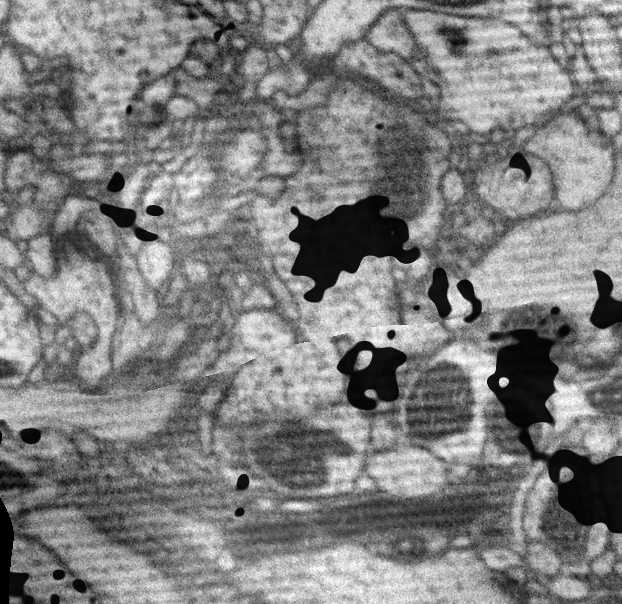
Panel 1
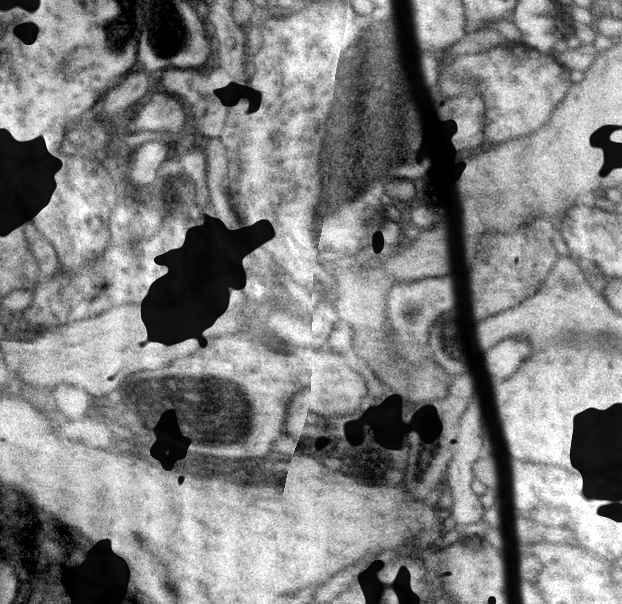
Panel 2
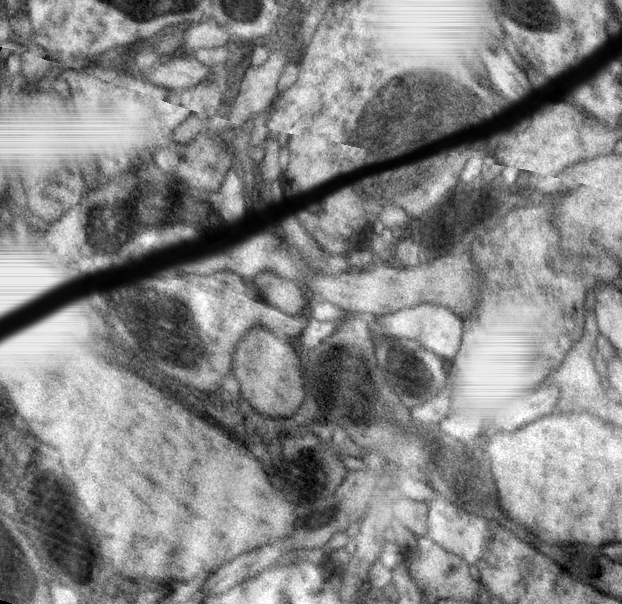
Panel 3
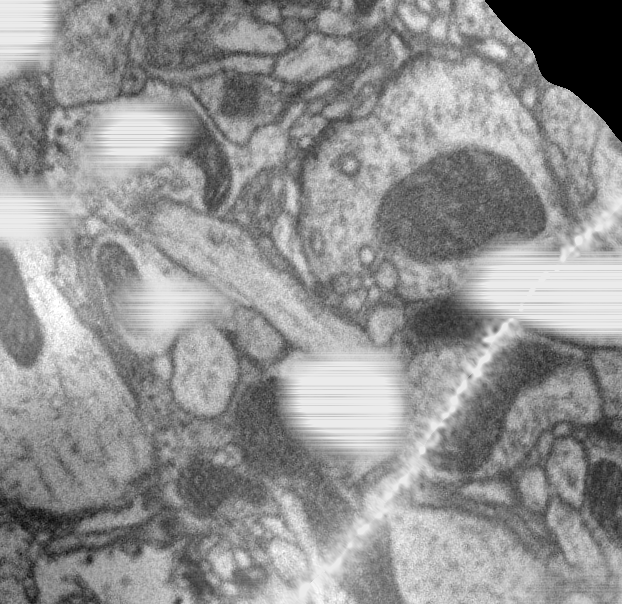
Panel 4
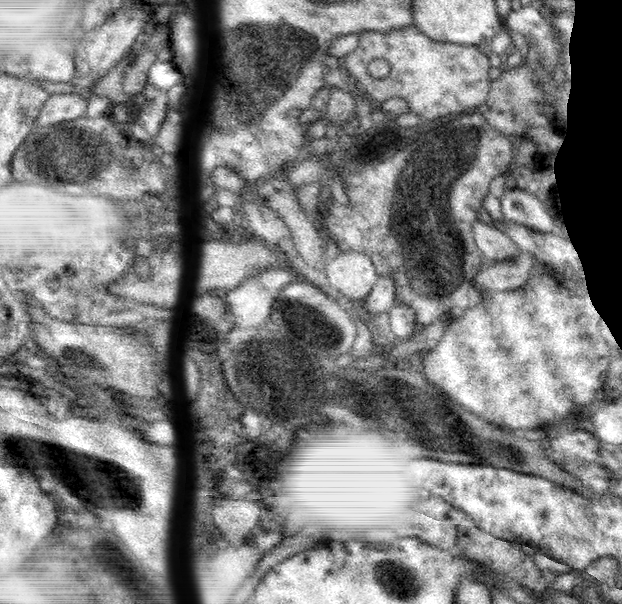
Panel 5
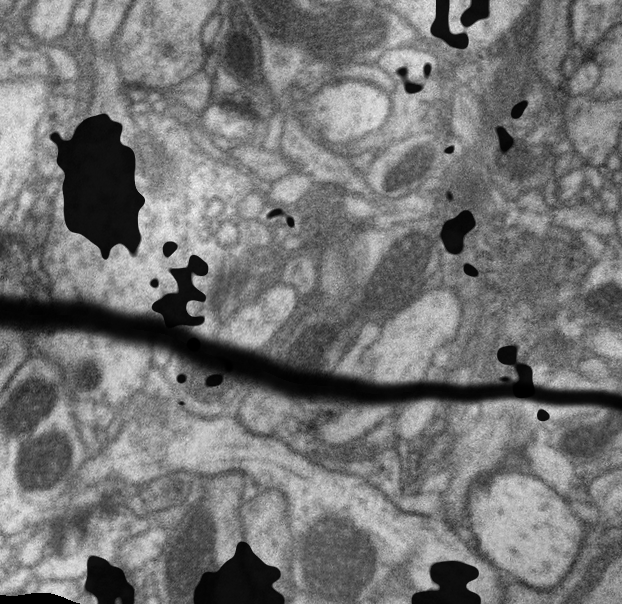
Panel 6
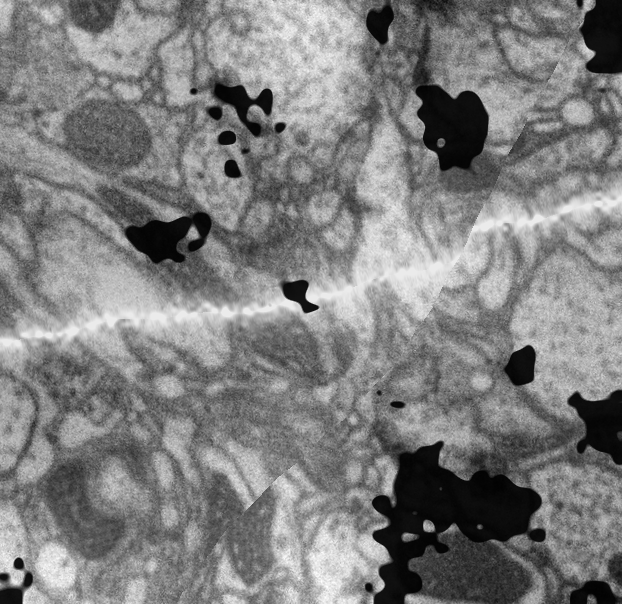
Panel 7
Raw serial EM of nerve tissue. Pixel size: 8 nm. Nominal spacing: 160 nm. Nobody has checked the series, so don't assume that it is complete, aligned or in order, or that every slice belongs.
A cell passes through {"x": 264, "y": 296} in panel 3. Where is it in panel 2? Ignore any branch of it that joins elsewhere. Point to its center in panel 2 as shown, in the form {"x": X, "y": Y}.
{"x": 296, "y": 333}

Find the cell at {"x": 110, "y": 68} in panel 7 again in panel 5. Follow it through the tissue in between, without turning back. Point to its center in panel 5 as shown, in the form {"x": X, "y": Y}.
{"x": 51, "y": 60}

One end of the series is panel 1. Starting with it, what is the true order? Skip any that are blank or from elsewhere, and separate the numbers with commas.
1, 2, 3, 4, 5, 6, 7

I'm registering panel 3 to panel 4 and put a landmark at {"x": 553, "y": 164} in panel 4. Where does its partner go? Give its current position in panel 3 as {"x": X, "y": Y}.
{"x": 482, "y": 60}

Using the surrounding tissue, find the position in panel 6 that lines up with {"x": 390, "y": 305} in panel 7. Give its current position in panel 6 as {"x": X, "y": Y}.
{"x": 378, "y": 142}

